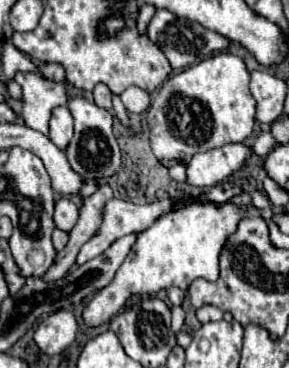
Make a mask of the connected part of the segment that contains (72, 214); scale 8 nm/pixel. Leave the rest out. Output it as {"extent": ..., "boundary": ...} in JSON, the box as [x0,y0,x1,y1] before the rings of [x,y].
{"extent":[55,196,79,232],"boundary":[[[61,196],[57,202],[55,202],[55,226],[59,230],[65,230],[69,232],[75,224],[77,224],[77,218],[79,218],[79,208],[71,202],[71,198],[67,196]]]}

